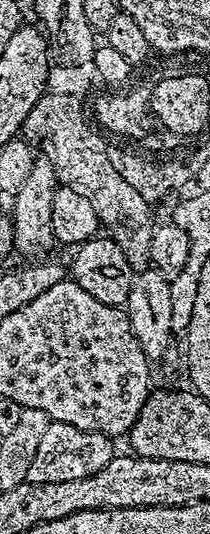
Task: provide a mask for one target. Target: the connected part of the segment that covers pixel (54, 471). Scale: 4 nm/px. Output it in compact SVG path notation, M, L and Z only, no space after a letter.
M53 421L40 438L40 444L36 452L32 455L31 463L28 464L27 471L24 472L21 483L28 486L53 486L68 483L79 483L92 476L101 474L107 464L111 463L115 456L115 445L110 434L105 431L95 429L80 429L74 425L68 425L66 421Z

